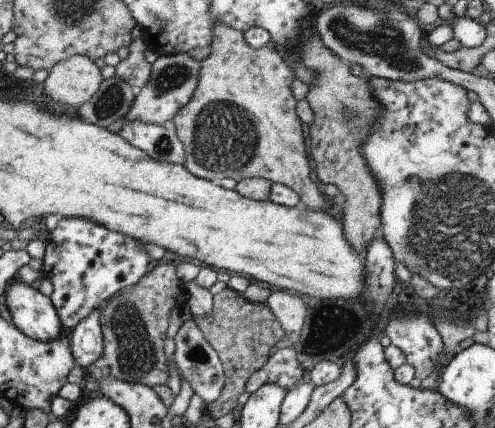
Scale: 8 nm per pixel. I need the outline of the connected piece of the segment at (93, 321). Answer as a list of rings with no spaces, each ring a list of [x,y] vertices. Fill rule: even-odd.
[[[130,289],[119,291],[114,297],[104,300],[100,307],[96,307],[86,319],[82,319],[74,327],[74,331],[70,335],[70,351],[74,359],[73,362],[82,369],[87,368],[96,359],[100,359],[103,354],[104,345],[102,343],[101,323],[99,321],[102,309],[106,308],[108,302],[112,302],[114,299],[118,300],[120,292],[127,293],[128,290]]]

